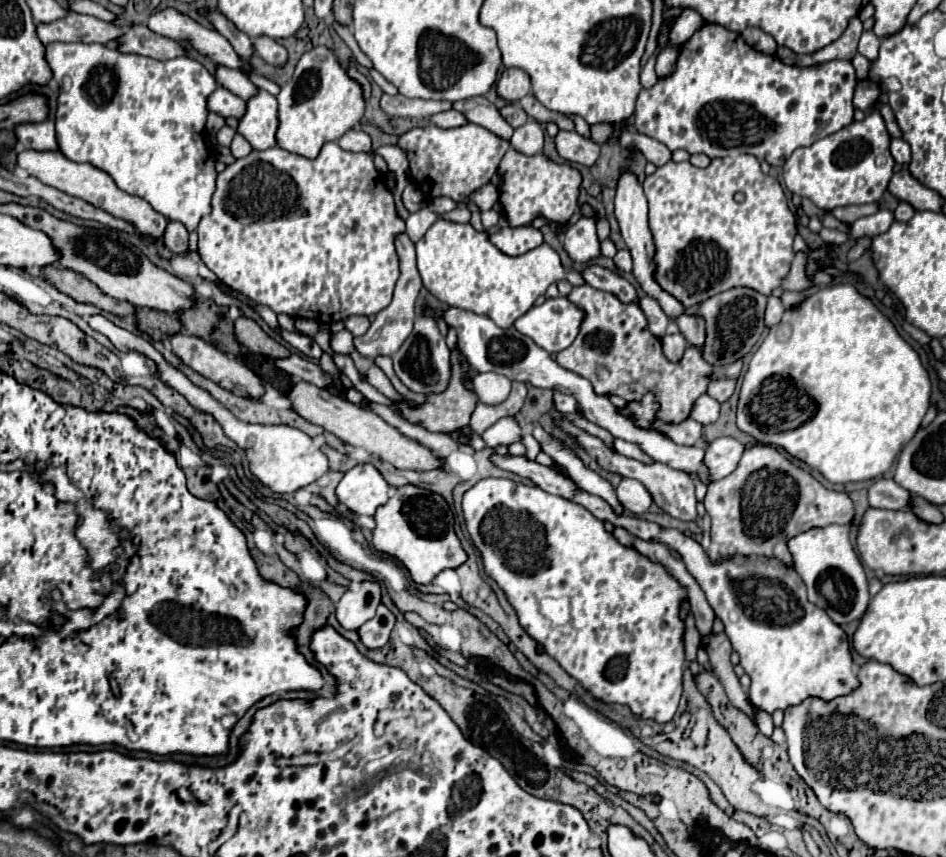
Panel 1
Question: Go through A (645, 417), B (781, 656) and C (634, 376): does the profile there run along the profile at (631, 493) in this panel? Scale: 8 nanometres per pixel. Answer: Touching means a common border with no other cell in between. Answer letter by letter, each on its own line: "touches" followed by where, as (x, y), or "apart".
A: apart
B: touches (632, 514)
C: apart

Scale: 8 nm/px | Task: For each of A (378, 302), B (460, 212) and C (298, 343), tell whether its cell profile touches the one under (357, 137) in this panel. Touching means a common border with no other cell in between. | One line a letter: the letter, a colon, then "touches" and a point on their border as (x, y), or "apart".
A: touches (352, 151)
B: apart
C: apart

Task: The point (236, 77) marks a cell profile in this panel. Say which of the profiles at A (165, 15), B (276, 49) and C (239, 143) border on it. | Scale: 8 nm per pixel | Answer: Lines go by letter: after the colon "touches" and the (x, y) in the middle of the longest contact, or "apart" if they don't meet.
A: touches (233, 68)
B: apart
C: apart

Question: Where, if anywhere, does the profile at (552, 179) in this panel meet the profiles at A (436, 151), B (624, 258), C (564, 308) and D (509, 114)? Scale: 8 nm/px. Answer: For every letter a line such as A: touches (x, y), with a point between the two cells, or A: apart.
A: touches (502, 158)
B: apart
C: apart
D: apart

